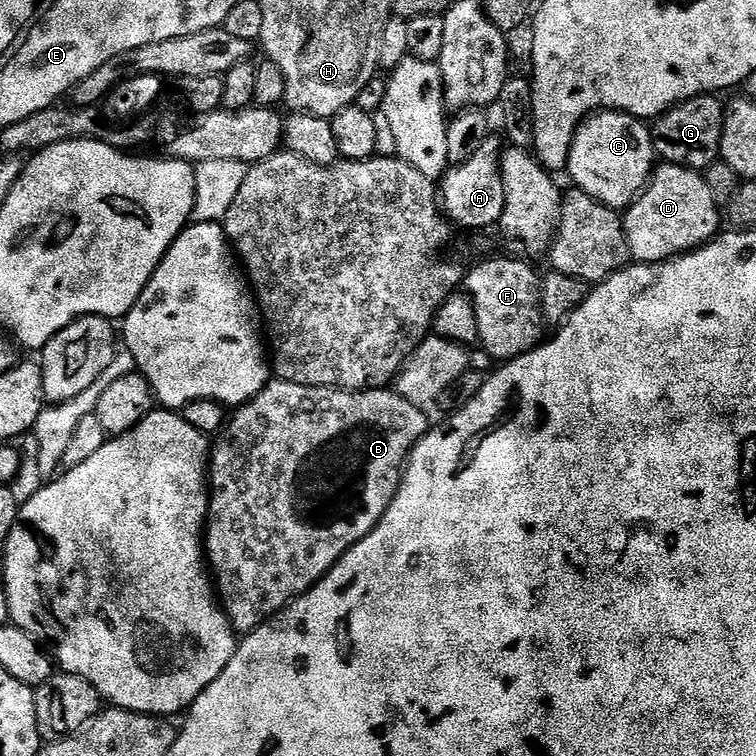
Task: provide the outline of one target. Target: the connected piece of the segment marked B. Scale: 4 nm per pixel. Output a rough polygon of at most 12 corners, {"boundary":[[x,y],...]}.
{"boundary":[[269,379],[210,452],[247,634],[378,526],[423,407]]}

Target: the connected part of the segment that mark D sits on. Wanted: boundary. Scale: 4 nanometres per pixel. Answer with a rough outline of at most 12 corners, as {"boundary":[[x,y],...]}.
{"boundary":[[661,163],[623,213],[628,255],[709,243],[721,205],[701,173]]}

